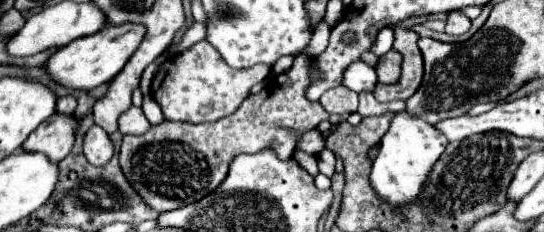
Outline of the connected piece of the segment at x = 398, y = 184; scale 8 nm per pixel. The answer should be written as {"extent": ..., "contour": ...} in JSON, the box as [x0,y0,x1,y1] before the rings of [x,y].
{"extent":[369,112,449,206],"contour":[[[405,112],[395,114],[387,134],[381,140],[381,150],[369,174],[371,188],[383,202],[391,206],[413,204],[419,198],[423,184],[427,182],[427,176],[431,174],[431,168],[435,166],[439,156],[445,152],[447,144],[449,140],[435,126],[423,120],[411,118]]]}

